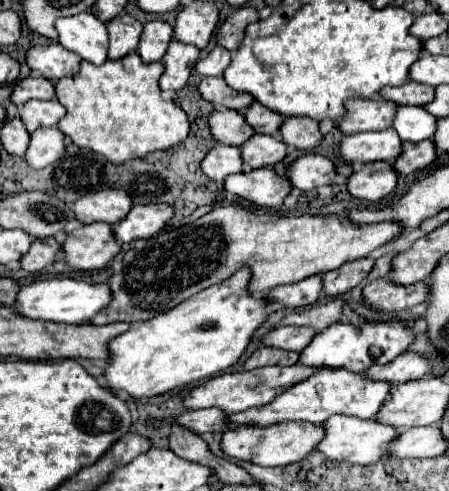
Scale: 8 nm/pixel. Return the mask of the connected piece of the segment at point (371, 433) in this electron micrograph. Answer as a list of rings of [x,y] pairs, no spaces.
[[[345,414],[331,416],[327,422],[323,422],[323,426],[325,426],[325,438],[317,450],[335,462],[349,462],[349,464],[375,464],[385,460],[389,456],[389,444],[399,436],[395,426]]]

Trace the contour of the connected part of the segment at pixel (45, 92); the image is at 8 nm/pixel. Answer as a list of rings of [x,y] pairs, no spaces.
[[[27,76],[19,80],[11,92],[11,102],[15,106],[23,106],[27,100],[50,100],[55,96],[53,82],[41,78],[41,76]]]

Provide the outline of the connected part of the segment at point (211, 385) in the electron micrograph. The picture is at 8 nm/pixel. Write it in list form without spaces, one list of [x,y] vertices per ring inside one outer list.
[[[297,362],[293,366],[279,366],[279,364],[275,364],[275,366],[263,366],[263,368],[251,370],[251,372],[219,374],[215,378],[209,378],[205,384],[199,384],[193,390],[189,390],[187,396],[185,396],[185,406],[189,410],[221,408],[227,414],[249,410],[249,408],[261,408],[261,406],[273,402],[287,388],[295,386],[297,382],[303,382],[303,380],[311,378],[315,372],[317,372],[315,366],[303,366],[301,362]]]

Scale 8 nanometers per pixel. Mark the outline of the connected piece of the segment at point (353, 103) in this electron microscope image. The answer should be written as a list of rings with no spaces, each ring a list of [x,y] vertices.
[[[375,98],[375,100],[347,100],[345,102],[345,116],[339,122],[339,130],[343,134],[357,134],[367,130],[383,130],[391,126],[391,118],[395,114],[397,104]]]

